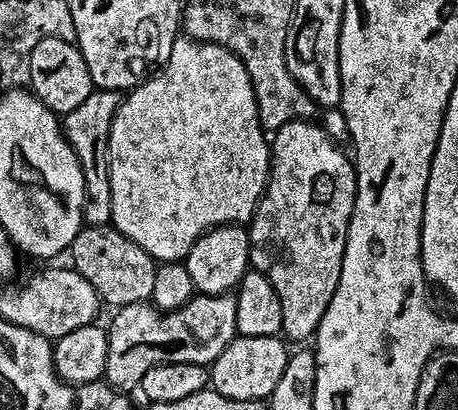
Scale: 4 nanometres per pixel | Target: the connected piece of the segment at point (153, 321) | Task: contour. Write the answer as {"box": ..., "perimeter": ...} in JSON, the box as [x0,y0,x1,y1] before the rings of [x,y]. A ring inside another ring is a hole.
{"box":[103,293,237,391],"perimeter":[[[200,293],[190,297],[181,307],[166,311],[138,301],[118,306],[114,313],[115,318],[107,329],[109,355],[105,359],[103,377],[107,384],[120,391],[138,390],[149,367],[165,363],[210,366],[237,336],[237,303],[231,293]]]}

